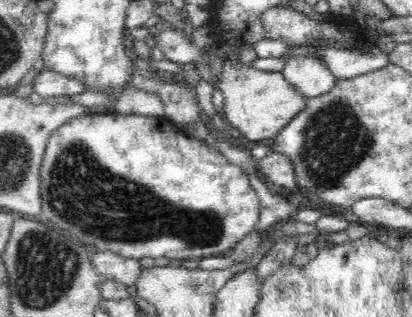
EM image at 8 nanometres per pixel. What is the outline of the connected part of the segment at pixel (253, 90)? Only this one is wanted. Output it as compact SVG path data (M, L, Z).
M231 58L225 62L220 81L214 88L223 92L222 116L225 123L243 134L247 145L270 142L306 106L305 93L287 80L282 71L261 71L247 64L241 66Z

